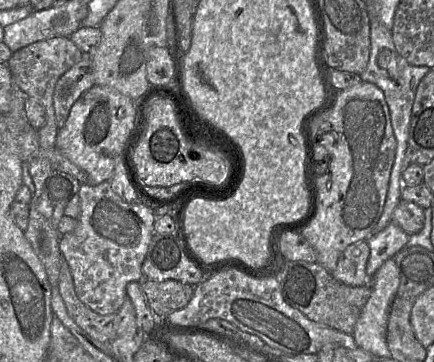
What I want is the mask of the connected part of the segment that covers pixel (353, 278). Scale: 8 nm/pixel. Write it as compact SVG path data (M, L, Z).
M366 240L349 245L340 255L332 277L347 286L361 287L368 285L366 265L370 249Z

